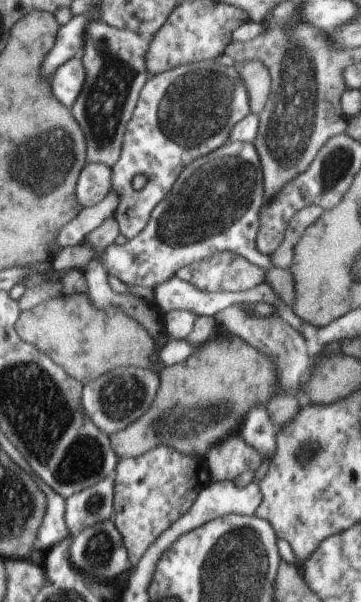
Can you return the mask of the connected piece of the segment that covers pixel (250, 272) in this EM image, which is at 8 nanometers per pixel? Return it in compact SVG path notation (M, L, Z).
M225 251L189 264L177 272L185 282L204 287L207 291L216 288L219 292L249 292L263 281L259 265L243 258L236 252Z

